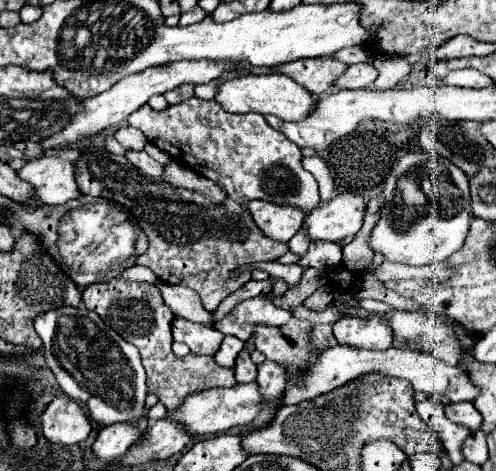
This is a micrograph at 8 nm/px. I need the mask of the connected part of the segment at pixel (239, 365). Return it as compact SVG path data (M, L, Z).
M242 350L238 354L234 372L236 372L236 380L238 382L254 382L256 380L256 364L250 360L250 352L248 350Z

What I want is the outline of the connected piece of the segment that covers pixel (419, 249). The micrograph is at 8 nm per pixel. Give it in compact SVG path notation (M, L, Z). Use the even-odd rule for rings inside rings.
M424 150L408 152L386 180L382 216L370 236L370 248L382 252L390 262L410 266L444 262L462 248L468 236L470 216L468 176L464 176L452 162L444 160L444 156Z

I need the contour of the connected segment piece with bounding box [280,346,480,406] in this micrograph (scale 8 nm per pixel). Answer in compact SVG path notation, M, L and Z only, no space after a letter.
M332 346L326 348L320 354L320 360L316 362L316 368L308 372L308 384L304 388L286 388L282 406L286 404L298 404L302 400L310 400L314 396L326 394L342 384L348 384L360 376L366 374L376 374L380 372L382 376L394 376L408 380L414 388L414 392L424 392L424 394L442 394L450 402L462 402L462 400L474 400L480 394L480 388L470 380L470 374L462 366L448 366L442 360L430 356L430 354L420 354L414 350L400 350L400 348L388 348L388 350L364 350L364 348L352 348L352 346Z

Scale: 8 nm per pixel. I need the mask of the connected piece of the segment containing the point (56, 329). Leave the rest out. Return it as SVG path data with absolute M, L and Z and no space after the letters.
M58 308L34 320L34 328L44 342L48 368L54 372L60 388L78 404L86 404L98 424L136 422L144 414L146 372L136 346L128 344L96 312L80 308Z

